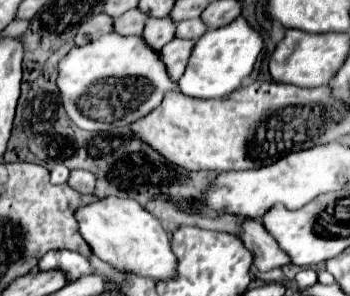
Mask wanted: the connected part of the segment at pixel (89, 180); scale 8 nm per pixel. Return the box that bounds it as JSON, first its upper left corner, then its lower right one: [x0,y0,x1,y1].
[69,171,95,195]

